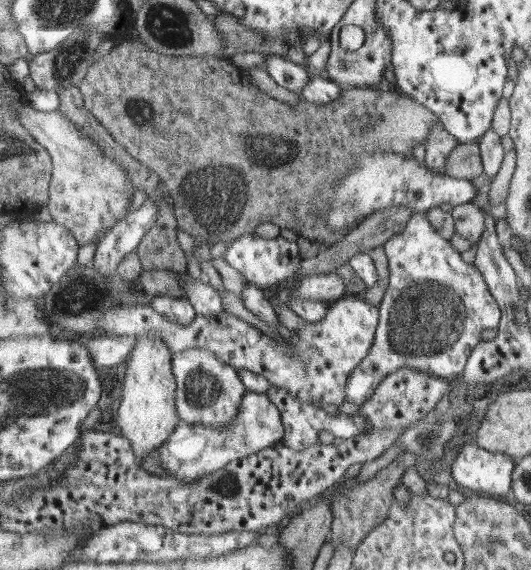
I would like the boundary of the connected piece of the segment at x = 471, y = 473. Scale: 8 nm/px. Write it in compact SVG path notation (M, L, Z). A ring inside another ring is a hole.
M464 445L453 459L451 476L457 485L472 491L500 497L510 489L512 457L500 452L489 452L480 446Z

